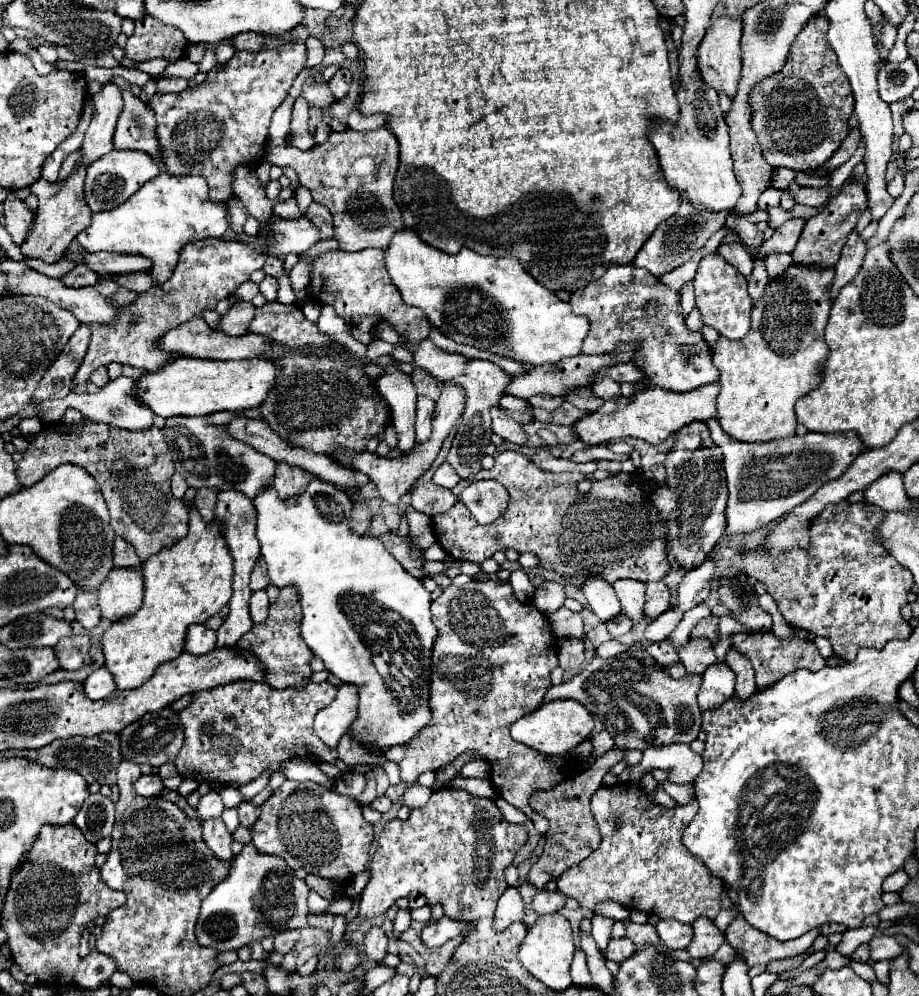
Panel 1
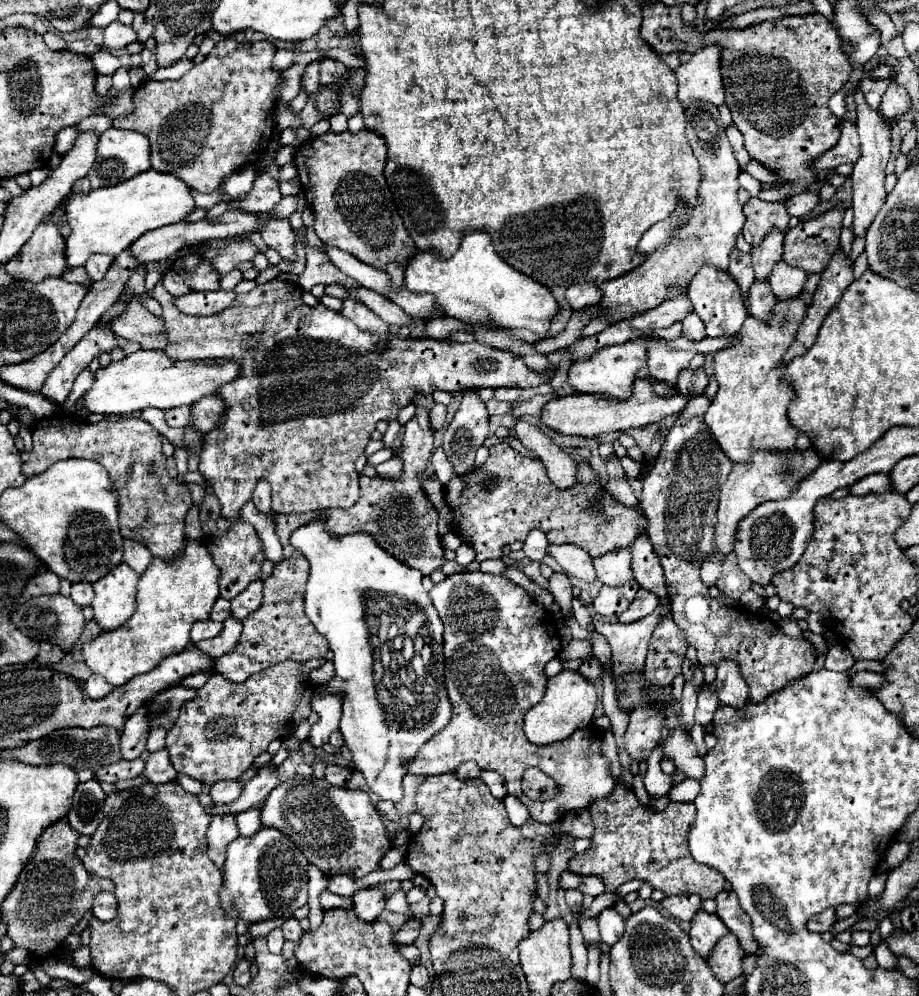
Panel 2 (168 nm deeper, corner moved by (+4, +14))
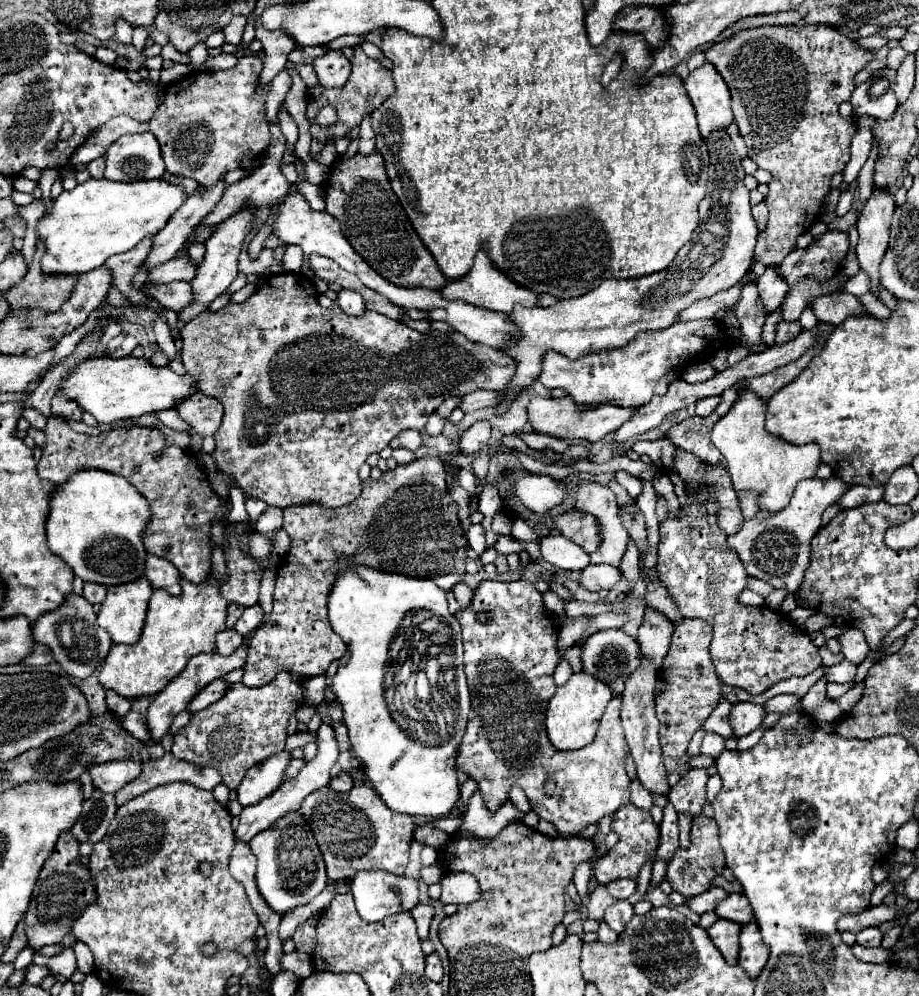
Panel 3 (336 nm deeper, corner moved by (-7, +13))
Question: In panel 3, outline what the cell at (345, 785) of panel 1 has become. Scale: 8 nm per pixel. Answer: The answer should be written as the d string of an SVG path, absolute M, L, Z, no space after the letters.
M343 773L343 775L333 777L329 785L331 785L335 791L349 791L349 789L353 787L353 779L351 779L349 773Z

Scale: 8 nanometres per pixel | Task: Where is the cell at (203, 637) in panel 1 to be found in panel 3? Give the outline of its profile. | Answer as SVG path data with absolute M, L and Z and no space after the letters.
M225 629L225 631L219 631L217 633L217 651L223 653L223 655L231 655L239 645L241 645L243 637L235 631L235 629Z

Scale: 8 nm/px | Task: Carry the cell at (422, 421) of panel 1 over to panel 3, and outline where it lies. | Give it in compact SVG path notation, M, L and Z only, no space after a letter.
M425 455L421 459L415 459L413 463L397 465L395 469L385 471L377 481L367 479L363 483L363 493L359 501L347 507L323 509L317 503L285 507L283 531L291 537L291 549L277 567L273 611L263 623L263 627L257 627L251 635L249 655L241 679L243 685L247 687L265 685L279 671L291 671L297 675L321 675L327 671L331 661L343 657L345 643L331 629L331 625L327 625L327 605L325 605L327 593L331 589L331 581L335 581L335 559L339 555L355 555L355 561L371 567L433 579L435 585L441 587L443 591L451 591L455 583L463 581L467 539L459 525L457 507L453 499L447 495L445 477L447 475L443 461L439 457Z

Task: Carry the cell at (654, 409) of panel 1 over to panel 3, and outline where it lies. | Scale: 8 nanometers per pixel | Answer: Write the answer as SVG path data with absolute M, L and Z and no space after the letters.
M535 397L531 399L529 407L529 423L537 433L545 433L551 437L559 439L585 439L585 441L601 441L605 435L617 431L623 423L627 423L637 409L633 407L617 407L617 405L597 405L597 407L585 407L577 405L571 397L561 397L561 399L543 399Z

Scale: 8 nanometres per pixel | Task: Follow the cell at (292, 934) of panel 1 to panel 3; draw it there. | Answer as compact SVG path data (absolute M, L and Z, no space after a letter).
M303 923L297 927L297 931L293 933L293 941L297 945L299 951L303 953L313 953L315 943L317 943L317 935L315 935L315 925L313 923Z

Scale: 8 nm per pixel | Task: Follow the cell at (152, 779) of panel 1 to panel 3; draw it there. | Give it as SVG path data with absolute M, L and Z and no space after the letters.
M117 759L109 761L103 765L93 765L91 767L91 777L97 789L105 793L117 793L123 785L131 783L135 777L139 777L143 769L141 761L127 761L127 759Z

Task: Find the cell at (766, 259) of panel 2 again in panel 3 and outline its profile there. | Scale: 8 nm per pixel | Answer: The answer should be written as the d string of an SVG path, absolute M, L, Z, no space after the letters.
M775 265L767 267L767 271L757 279L757 289L759 289L759 297L765 305L765 311L771 313L781 305L783 295L787 293L789 285L787 281L781 277L779 269Z

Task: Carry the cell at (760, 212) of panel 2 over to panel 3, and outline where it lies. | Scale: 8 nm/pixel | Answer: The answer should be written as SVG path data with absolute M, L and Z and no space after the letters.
M759 203L759 205L753 207L753 217L755 217L757 229L761 233L765 229L765 225L767 225L767 207L765 207L765 203Z

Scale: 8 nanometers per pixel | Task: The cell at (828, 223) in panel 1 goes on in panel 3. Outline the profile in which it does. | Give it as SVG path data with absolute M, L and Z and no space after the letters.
M825 231L815 237L805 249L791 251L779 265L779 273L795 285L803 277L817 277L821 281L831 279L839 267L843 257L849 251L849 235L843 231Z

